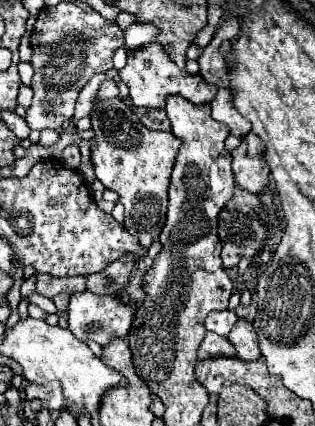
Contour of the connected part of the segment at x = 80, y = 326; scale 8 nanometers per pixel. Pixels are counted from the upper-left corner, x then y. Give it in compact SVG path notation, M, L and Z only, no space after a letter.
M84 291L84 293L70 295L70 303L66 307L66 315L68 315L70 331L80 341L84 341L84 343L96 341L98 345L104 347L104 345L108 345L110 339L114 339L114 337L126 337L128 335L128 327L132 325L134 309L136 309L134 305L124 305L116 297L94 295L90 291Z

